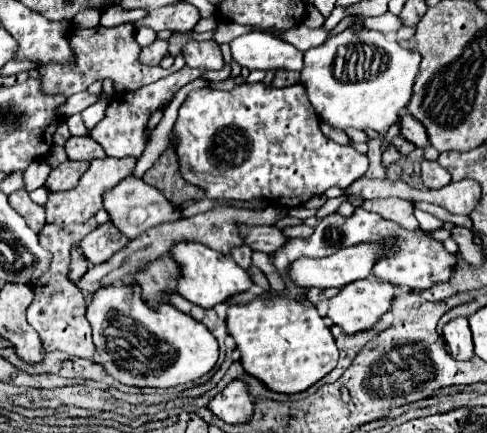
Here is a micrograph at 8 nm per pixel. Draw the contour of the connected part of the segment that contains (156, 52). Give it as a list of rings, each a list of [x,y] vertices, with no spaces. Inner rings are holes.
[[[155,40],[151,46],[143,48],[139,54],[139,62],[141,64],[149,64],[149,66],[157,66],[161,62],[161,58],[167,52],[167,42],[165,40]]]

